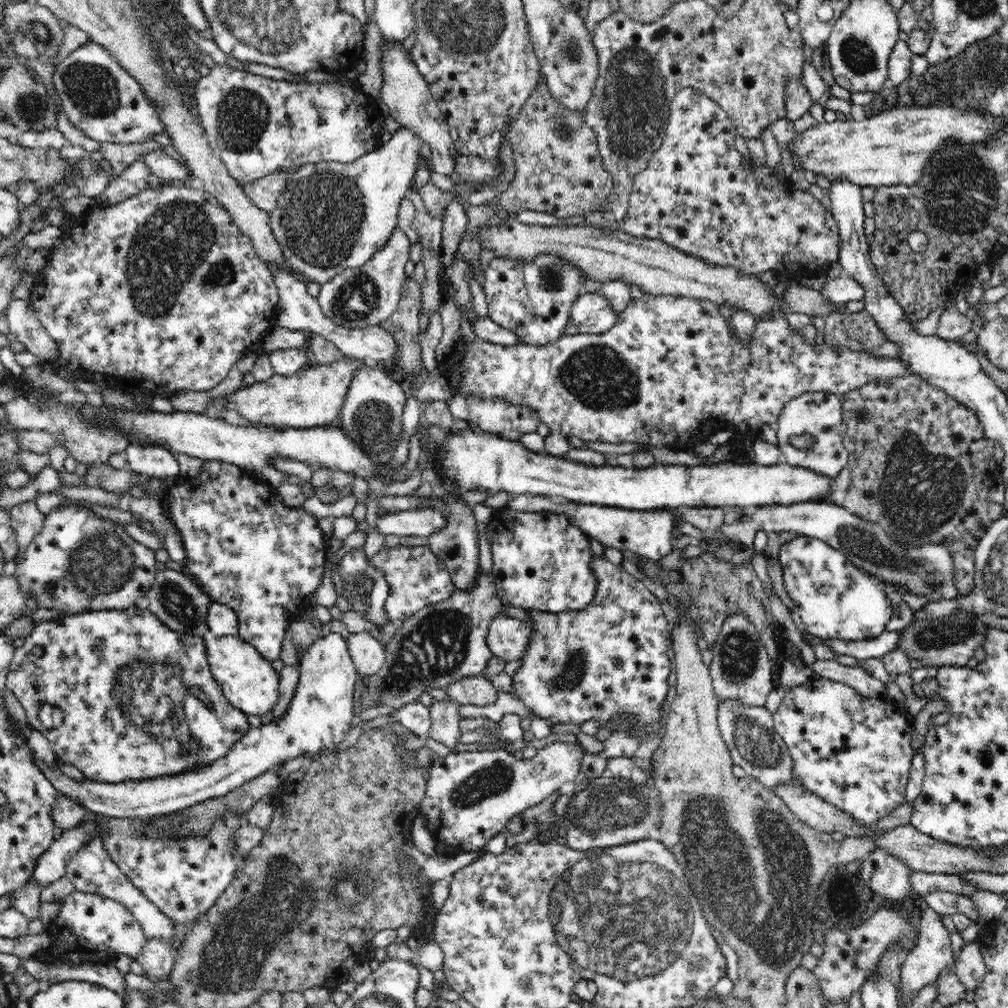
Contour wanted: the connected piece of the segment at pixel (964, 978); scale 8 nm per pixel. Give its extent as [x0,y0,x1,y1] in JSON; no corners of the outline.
[954,942,987,990]

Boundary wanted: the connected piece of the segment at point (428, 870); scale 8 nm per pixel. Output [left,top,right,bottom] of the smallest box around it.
[403,843,483,882]

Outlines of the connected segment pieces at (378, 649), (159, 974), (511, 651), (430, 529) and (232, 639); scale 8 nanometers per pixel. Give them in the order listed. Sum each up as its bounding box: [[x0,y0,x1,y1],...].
[[346,631,386,676],[135,940,175,980],[487,614,531,662],[377,509,445,536],[203,630,278,716]]

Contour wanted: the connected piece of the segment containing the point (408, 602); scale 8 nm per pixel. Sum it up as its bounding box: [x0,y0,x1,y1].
[369,544,456,637]

